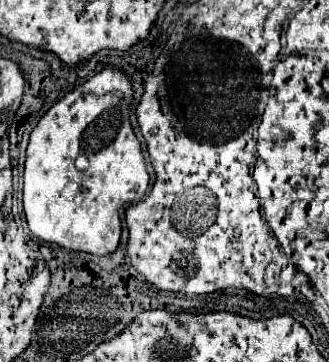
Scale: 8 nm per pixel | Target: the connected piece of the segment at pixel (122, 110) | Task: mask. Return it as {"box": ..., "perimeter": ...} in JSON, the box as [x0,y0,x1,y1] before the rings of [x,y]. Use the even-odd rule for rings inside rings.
{"box":[22,66,150,254],"perimeter":[[[104,66],[104,70],[68,92],[40,118],[28,140],[22,188],[24,214],[34,236],[68,250],[90,254],[110,254],[118,248],[118,210],[130,202],[142,200],[150,184],[146,160],[144,154],[140,154],[140,140],[130,124],[132,98],[134,90],[130,76],[116,66]]]}

